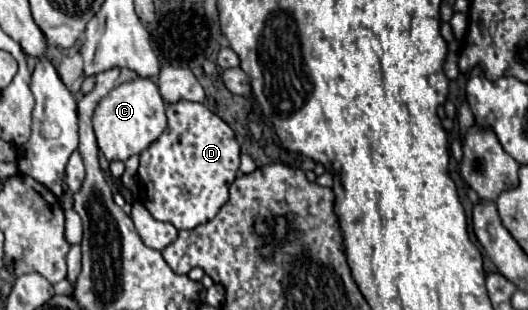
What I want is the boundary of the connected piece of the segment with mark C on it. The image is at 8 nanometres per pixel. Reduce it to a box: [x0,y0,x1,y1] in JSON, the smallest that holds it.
[93,79,167,161]

